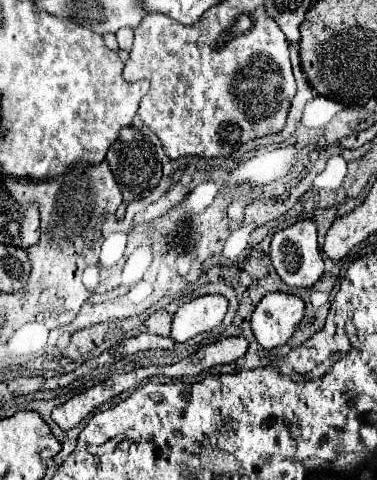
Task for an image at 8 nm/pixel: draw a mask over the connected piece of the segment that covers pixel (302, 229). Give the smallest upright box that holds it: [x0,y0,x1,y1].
[270,219,324,287]

